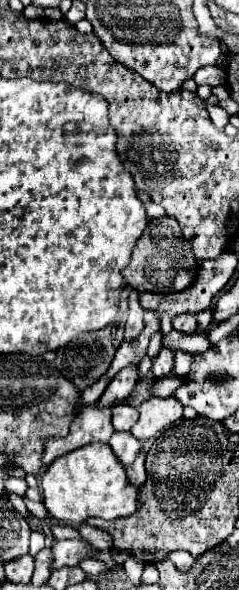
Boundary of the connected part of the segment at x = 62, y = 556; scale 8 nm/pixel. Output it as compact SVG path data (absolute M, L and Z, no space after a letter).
M56 540L52 544L52 570L62 568L62 566L76 566L84 558L92 558L86 544L80 540Z

